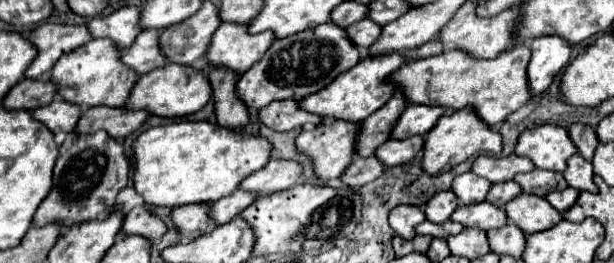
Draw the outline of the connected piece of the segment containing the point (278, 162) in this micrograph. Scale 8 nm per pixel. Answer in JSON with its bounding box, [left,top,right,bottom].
[242,159,302,195]

